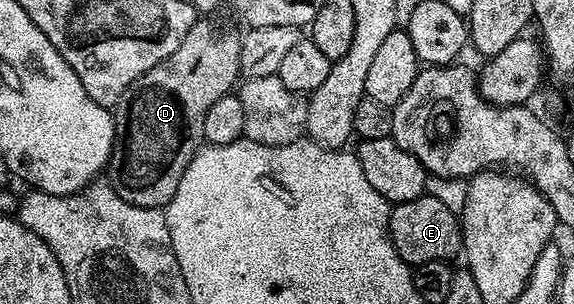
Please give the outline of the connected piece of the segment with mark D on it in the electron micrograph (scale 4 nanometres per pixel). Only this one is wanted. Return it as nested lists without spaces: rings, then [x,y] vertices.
[[[210,18],[195,19],[189,34],[176,46],[176,50],[168,58],[164,58],[152,70],[148,70],[129,90],[119,98],[114,113],[114,145],[110,151],[110,162],[104,172],[108,182],[132,206],[141,208],[165,209],[170,199],[176,194],[176,186],[180,186],[180,178],[184,178],[184,170],[192,162],[198,149],[204,144],[204,114],[208,114],[208,106],[222,96],[231,95],[234,83],[240,80],[240,46],[241,35],[234,32],[221,32]]]

